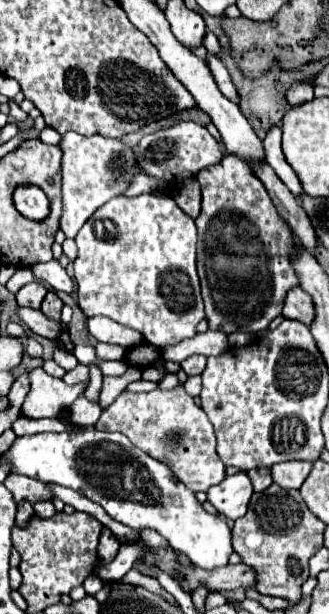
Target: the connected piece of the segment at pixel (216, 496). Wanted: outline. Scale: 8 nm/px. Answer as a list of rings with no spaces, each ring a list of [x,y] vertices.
[[[236,473],[226,477],[222,483],[208,489],[208,501],[218,509],[220,515],[228,519],[238,519],[246,513],[248,501],[252,497],[252,483],[246,473]]]

